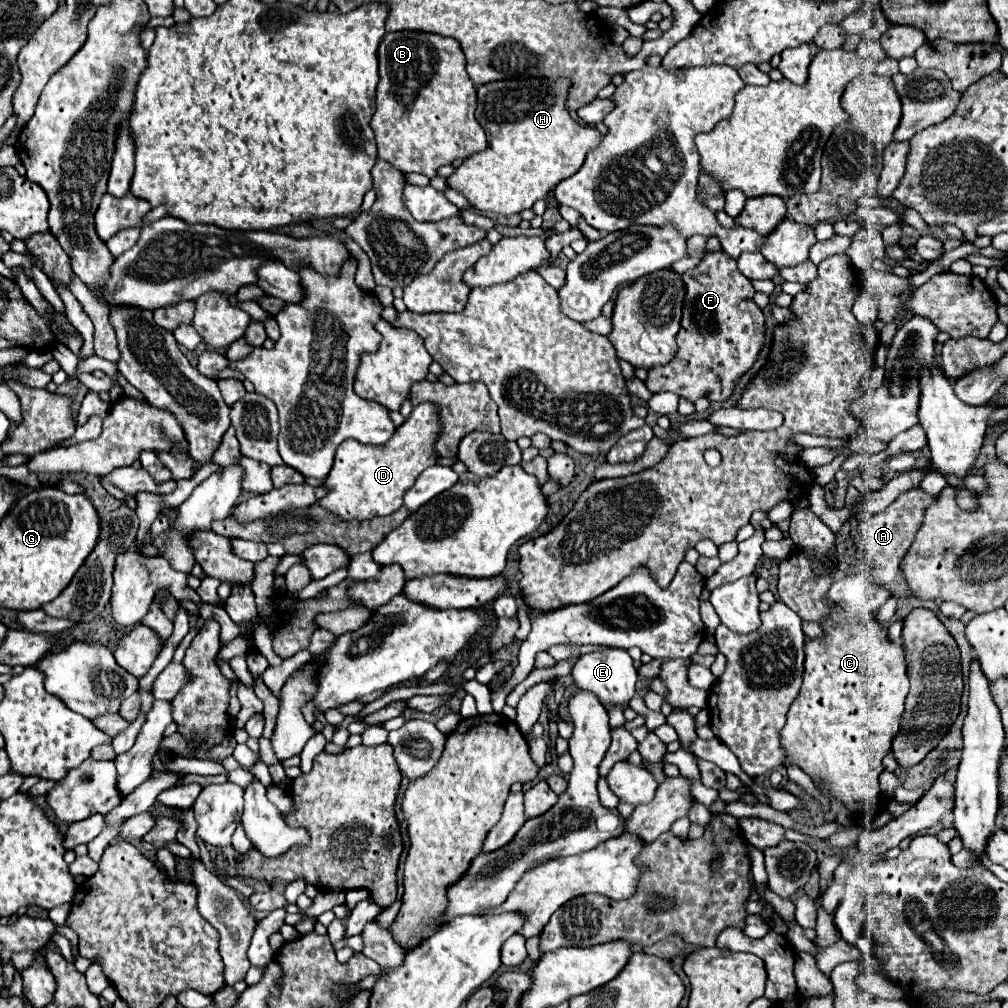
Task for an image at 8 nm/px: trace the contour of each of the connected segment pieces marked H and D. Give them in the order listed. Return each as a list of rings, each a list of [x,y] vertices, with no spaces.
[[[498,80],[478,88],[478,108],[476,114],[482,116],[482,124],[488,136],[488,148],[466,158],[454,174],[448,178],[448,186],[464,194],[472,208],[478,212],[494,212],[500,216],[518,214],[520,210],[532,208],[532,204],[560,182],[574,176],[586,160],[588,150],[598,146],[602,134],[596,128],[582,128],[576,124],[566,110],[566,80]]]
[[[424,402],[412,410],[410,418],[402,426],[396,428],[394,436],[386,444],[374,446],[374,444],[362,444],[358,440],[344,440],[338,446],[330,476],[326,476],[326,480],[322,484],[322,488],[326,488],[328,492],[316,504],[322,506],[324,510],[336,514],[340,520],[360,520],[362,522],[362,520],[370,520],[374,516],[390,516],[392,512],[396,512],[402,506],[402,496],[414,484],[418,474],[436,464],[438,456],[434,454],[434,440],[436,440],[438,432],[440,432],[440,422],[438,422],[438,414],[436,414],[436,406],[430,402]]]

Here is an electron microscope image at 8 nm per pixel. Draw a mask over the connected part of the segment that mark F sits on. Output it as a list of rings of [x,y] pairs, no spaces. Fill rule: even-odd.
[[[708,252],[698,268],[682,274],[682,280],[686,284],[686,300],[684,300],[684,310],[682,310],[682,328],[676,336],[678,352],[668,364],[654,366],[648,370],[646,388],[650,392],[670,390],[692,402],[698,396],[708,396],[710,402],[726,400],[732,394],[736,380],[746,370],[750,370],[750,366],[754,364],[754,360],[762,348],[764,314],[752,300],[752,296],[754,296],[752,282],[746,276],[742,276],[742,272],[738,272],[736,260],[726,256],[726,252]],[[724,384],[728,384],[728,392],[722,392]]]

